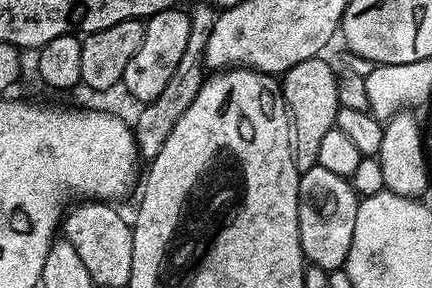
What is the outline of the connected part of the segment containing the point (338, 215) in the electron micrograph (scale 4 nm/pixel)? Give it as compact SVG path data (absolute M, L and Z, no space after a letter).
M316 164L299 175L299 242L306 261L319 266L324 272L342 271L351 250L351 238L355 234L355 214L359 197L346 177L331 170L323 170Z

